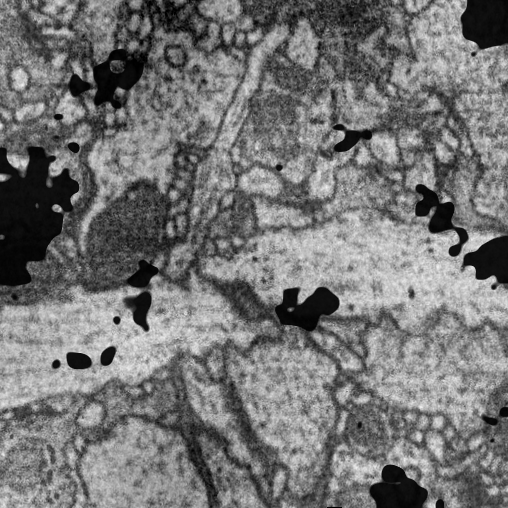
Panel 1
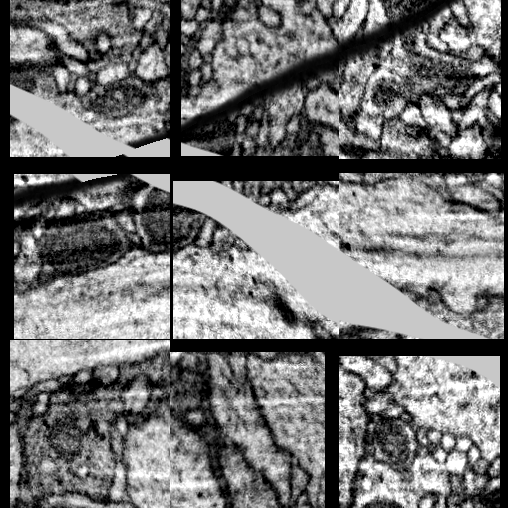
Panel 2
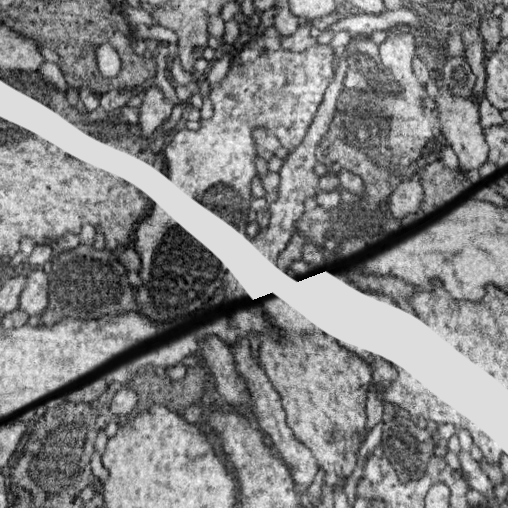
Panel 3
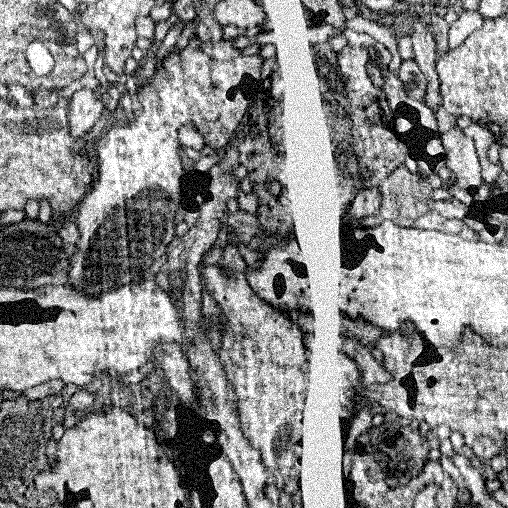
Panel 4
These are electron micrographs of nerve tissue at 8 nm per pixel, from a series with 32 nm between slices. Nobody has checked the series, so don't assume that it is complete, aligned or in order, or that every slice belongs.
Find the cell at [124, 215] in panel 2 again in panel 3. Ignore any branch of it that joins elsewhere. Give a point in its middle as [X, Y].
[129, 256]

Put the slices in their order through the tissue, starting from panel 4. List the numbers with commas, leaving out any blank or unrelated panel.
4, 3, 1, 2

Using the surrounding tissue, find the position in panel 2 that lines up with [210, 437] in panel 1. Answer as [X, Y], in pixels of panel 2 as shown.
[226, 444]

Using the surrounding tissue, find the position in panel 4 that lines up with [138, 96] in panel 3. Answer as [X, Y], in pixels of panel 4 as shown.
[72, 93]

